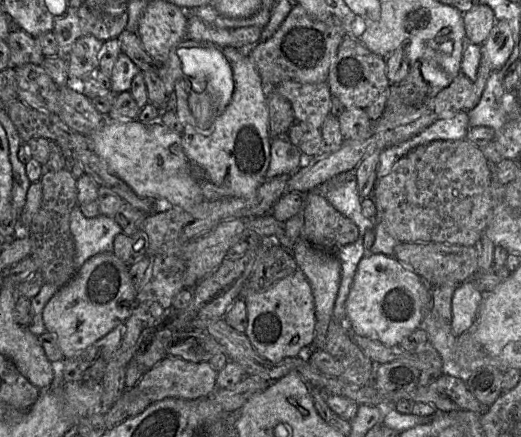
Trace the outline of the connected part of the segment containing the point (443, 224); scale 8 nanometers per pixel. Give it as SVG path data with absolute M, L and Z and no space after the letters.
M466 139L432 141L411 149L389 174L376 180L370 197L376 206L375 224L382 220L389 235L398 242L474 246L492 215L491 170L481 148Z

